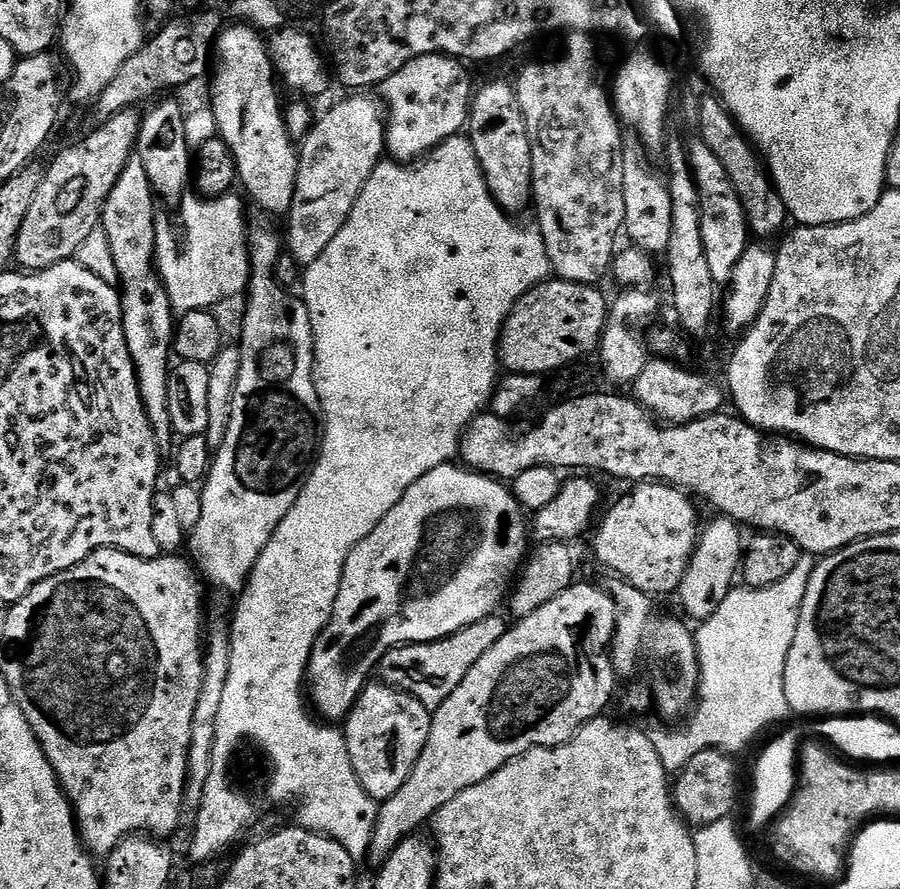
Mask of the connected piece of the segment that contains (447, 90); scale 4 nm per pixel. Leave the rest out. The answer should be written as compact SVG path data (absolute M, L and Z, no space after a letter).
M435 52L414 56L410 62L406 62L406 66L402 66L402 70L398 70L398 74L386 78L386 82L380 84L378 96L386 109L386 152L393 161L419 161L449 136L459 136L465 131L474 83L464 68L467 67L461 61Z

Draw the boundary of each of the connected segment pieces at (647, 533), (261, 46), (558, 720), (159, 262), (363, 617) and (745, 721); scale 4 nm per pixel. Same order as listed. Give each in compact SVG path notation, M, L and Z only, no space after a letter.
M640 482L604 516L592 548L596 556L619 579L659 598L663 592L675 593L692 560L692 551L702 531L696 525L693 497L671 484Z
M243 22L229 23L216 40L214 71L211 76L212 105L210 105L210 111L212 117L216 119L218 136L224 140L233 154L239 187L242 186L248 191L247 199L249 201L252 199L264 211L261 213L272 218L287 217L290 206L294 202L294 186L298 178L300 158L294 138L288 133L288 123L284 120L285 109L282 104L280 108L280 92L276 89L278 75L269 52L269 41L265 39L260 29Z
M573 583L572 587L567 588L565 592L558 594L550 602L546 602L546 606L534 610L534 614L517 619L515 623L509 627L506 634L502 634L502 638L498 638L498 642L494 642L494 646L490 646L490 650L486 650L486 654L482 654L482 658L478 658L478 662L474 662L474 666L470 666L470 674L466 674L466 678L462 678L458 690L454 690L454 694L450 694L450 698L446 698L446 702L442 702L440 707L432 712L430 738L426 738L426 746L422 750L418 762L414 762L414 770L410 770L410 778L406 778L406 782L402 782L402 790L398 790L398 794L394 794L394 798L385 800L379 805L374 826L374 838L367 854L367 859L373 860L373 865L385 864L389 854L401 842L407 840L409 836L419 833L421 831L419 828L423 824L425 827L436 812L442 810L442 806L446 806L446 802L454 802L454 798L458 798L458 794L462 794L462 790L470 790L470 786L478 786L478 782L486 782L486 778L490 778L490 774L502 770L502 766L506 766L506 762L526 754L531 748L557 748L559 744L567 744L574 738L576 731L588 723L593 716L601 715L605 711L604 707L611 702L612 695L616 692L616 683L618 683L617 674L612 669L610 655L612 639L616 633L616 604L605 589L603 592L602 589L595 588L592 584Z
M199 194L185 195L178 205L180 211L180 224L184 227L184 241L176 244L176 236L170 229L164 226L156 229L156 266L160 278L164 282L164 288L168 291L168 297L172 303L172 311L176 314L194 312L197 310L215 309L219 300L228 300L245 291L248 287L248 230L249 225L244 224L245 201L227 194L205 198Z
M456 462L443 464L430 470L422 478L418 478L418 482L414 482L414 486L410 486L402 494L402 498L397 504L389 510L386 518L382 518L382 522L378 522L378 526L374 526L374 530L370 530L370 534L366 534L366 538L362 538L362 542L358 542L358 546L354 546L354 550L346 558L346 566L342 574L338 598L334 602L332 617L328 619L328 624L322 630L322 634L314 642L308 663L306 696L317 717L328 722L340 722L347 718L352 712L352 707L356 705L356 700L360 697L361 692L369 683L370 677L368 675L371 672L373 675L377 671L380 659L390 649L397 648L399 644L421 644L431 640L441 640L454 635L458 630L465 628L467 624L473 624L482 618L493 615L499 609L496 607L499 606L500 599L503 596L505 599L510 588L510 581L521 571L530 552L530 543L528 544L530 524L526 519L525 509L520 507L507 483L497 480L494 476L486 476L482 472L474 472L467 466L457 464Z
M802 554L798 566L794 566L782 582L774 582L774 586L733 587L722 606L718 606L712 617L695 629L700 663L698 703L683 726L673 727L676 728L673 732L660 728L651 733L654 750L658 750L658 758L669 774L683 772L690 758L702 754L702 750L707 748L736 754L763 728L789 715L784 685L786 658L790 646L794 646L802 598L806 598L806 586L810 586L810 574L814 574L817 563L817 557Z

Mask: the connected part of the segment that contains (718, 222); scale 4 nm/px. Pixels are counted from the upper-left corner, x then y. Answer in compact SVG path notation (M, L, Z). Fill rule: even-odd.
M693 140L693 144L690 144L690 163L692 175L700 188L702 242L706 246L706 262L710 262L710 274L714 274L716 285L726 286L732 277L734 266L738 266L738 258L742 258L750 243L748 219L722 162L718 162L718 154L714 154L714 150L710 150L710 146L706 146L703 140Z

